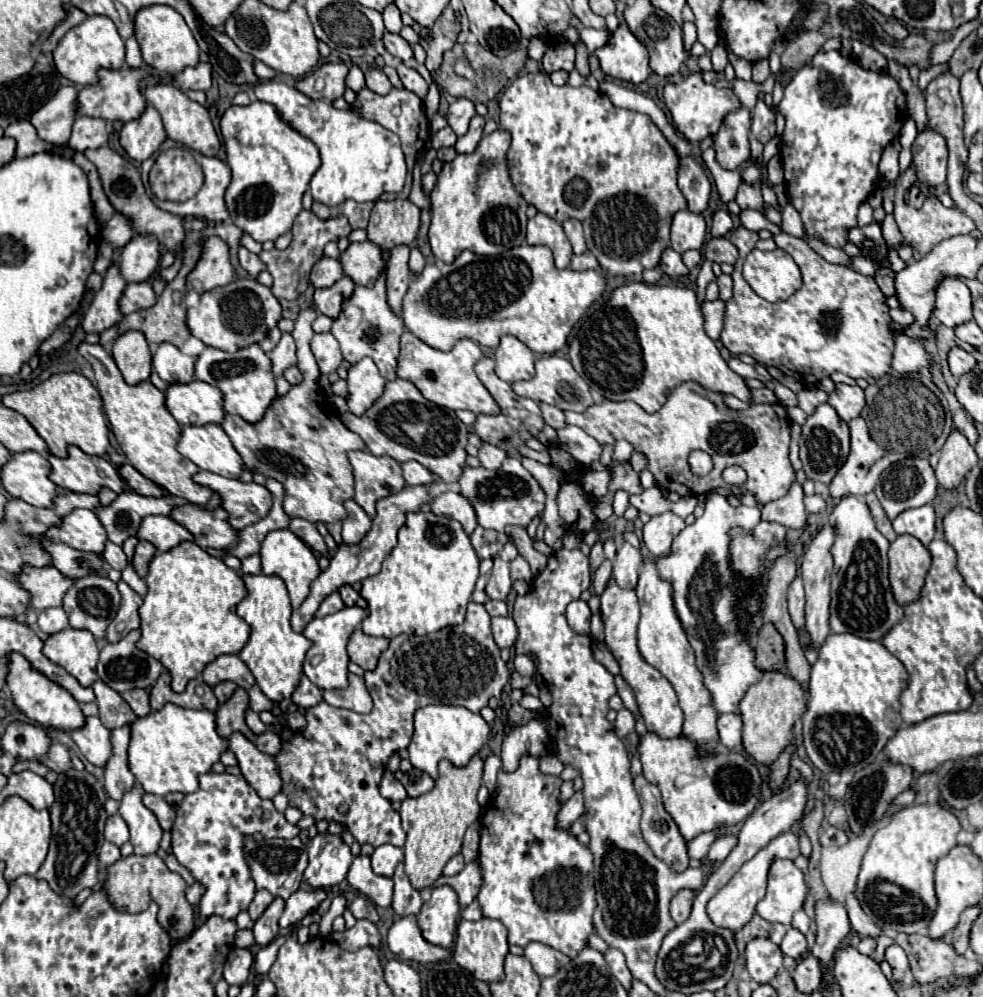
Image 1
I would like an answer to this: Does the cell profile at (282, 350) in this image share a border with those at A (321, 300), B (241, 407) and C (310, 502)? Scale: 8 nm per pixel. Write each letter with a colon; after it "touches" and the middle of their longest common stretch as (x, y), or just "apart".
A: apart
B: touches (271, 366)
C: touches (296, 348)

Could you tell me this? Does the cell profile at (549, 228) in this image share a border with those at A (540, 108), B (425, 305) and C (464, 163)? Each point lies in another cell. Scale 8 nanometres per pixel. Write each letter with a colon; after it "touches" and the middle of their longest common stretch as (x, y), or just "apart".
A: touches (550, 217)
B: touches (551, 252)
C: touches (526, 230)

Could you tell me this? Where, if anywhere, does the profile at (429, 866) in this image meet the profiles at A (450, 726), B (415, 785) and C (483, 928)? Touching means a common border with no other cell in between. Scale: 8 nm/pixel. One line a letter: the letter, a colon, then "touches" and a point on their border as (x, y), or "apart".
A: touches (452, 763)
B: touches (423, 794)
C: apart

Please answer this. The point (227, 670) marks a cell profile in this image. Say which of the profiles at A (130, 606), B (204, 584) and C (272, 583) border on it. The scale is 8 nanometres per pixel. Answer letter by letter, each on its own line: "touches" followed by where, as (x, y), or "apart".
A: apart
B: touches (216, 658)
C: touches (247, 667)

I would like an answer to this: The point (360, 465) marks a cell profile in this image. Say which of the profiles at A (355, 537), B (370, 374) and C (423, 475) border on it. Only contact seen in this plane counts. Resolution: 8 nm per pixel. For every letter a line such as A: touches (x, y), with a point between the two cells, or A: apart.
A: touches (362, 508)
B: apart
C: touches (403, 475)

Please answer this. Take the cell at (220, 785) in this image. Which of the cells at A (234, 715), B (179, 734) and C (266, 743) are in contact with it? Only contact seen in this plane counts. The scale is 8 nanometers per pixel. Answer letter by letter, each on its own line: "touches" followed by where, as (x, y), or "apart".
A: apart
B: touches (198, 778)
C: apart

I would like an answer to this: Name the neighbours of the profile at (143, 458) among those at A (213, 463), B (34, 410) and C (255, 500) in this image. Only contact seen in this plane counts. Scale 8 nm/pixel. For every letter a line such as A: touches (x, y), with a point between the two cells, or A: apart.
A: touches (182, 454)
B: touches (102, 403)
C: touches (199, 482)

